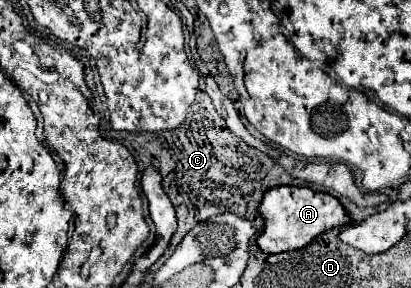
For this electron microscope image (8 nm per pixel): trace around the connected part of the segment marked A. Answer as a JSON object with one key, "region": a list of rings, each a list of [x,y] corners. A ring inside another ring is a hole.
{"region":[[[299,186],[269,188],[257,210],[265,222],[263,234],[257,238],[257,246],[267,254],[297,250],[299,246],[307,246],[311,238],[323,234],[323,230],[331,230],[351,222],[345,208],[339,204],[335,196],[327,192],[315,192],[311,188],[299,188]]]}

